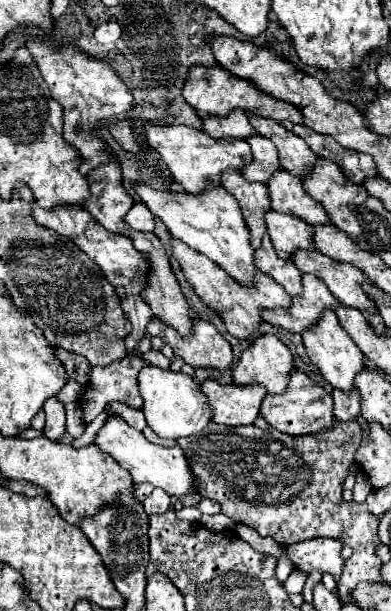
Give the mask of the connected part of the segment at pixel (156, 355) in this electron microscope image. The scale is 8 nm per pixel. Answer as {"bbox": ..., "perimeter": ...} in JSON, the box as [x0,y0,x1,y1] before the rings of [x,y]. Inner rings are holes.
{"bbox":[143,348,169,368],"perimeter":[[[151,348],[149,352],[145,352],[143,356],[145,356],[145,360],[147,360],[149,364],[161,366],[161,368],[169,368],[169,360],[167,360],[159,350],[155,350],[155,348]]]}

